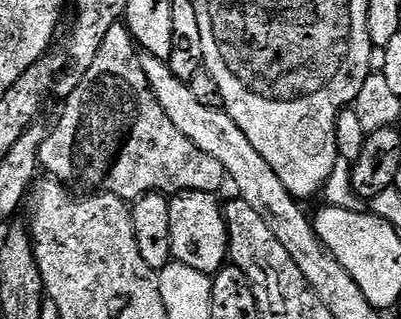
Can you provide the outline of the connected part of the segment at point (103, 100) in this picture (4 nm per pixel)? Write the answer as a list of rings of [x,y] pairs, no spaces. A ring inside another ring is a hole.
[[[125,23],[114,24],[104,34],[103,45],[100,46],[92,66],[88,68],[88,73],[78,83],[76,90],[65,97],[63,104],[64,108],[56,126],[51,127],[41,144],[38,159],[42,162],[61,160],[68,165],[68,176],[74,182],[98,186],[100,188],[97,189],[104,189],[127,202],[138,200],[150,192],[161,192],[166,196],[183,192],[218,194],[221,193],[222,183],[227,183],[224,166],[220,166],[220,162],[216,162],[212,154],[204,154],[198,146],[189,142],[176,129],[168,114],[164,113],[164,108],[148,86],[139,49]]]

